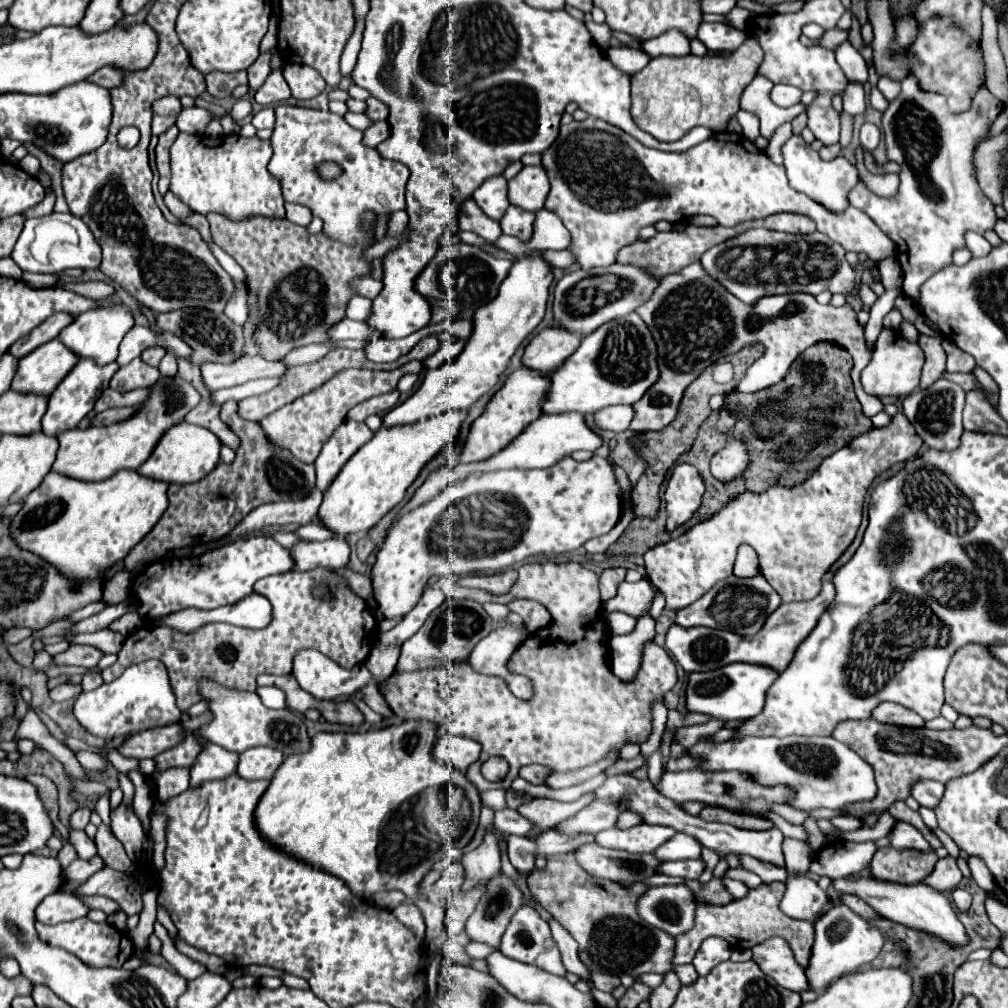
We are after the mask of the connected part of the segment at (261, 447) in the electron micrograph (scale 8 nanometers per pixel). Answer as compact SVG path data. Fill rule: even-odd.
M234 400L222 404L222 420L240 438L234 462L218 462L216 470L212 470L212 474L206 474L198 482L170 484L166 512L162 514L160 522L156 522L156 526L146 534L146 538L134 546L132 554L128 554L128 558L124 560L124 570L132 572L134 566L162 558L172 550L216 542L260 504L302 500L316 488L314 464L304 464L290 452L274 448L266 440L258 422L248 422L238 416L238 406Z

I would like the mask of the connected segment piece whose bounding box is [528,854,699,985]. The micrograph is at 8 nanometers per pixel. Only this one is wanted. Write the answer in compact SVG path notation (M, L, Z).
M556 854L548 858L548 864L544 870L534 870L528 876L528 888L534 896L534 900L546 908L550 914L554 914L560 924L572 934L572 938L578 942L580 948L580 960L584 966L588 966L590 972L608 972L614 976L630 974L632 978L638 978L640 974L656 973L666 974L674 970L682 985L694 983L699 975L692 963L674 966L672 956L674 956L674 938L650 924L646 924L638 914L636 914L636 898L646 890L644 884L636 884L634 890L628 890L612 880L600 880L592 878L580 866L576 864L572 854Z

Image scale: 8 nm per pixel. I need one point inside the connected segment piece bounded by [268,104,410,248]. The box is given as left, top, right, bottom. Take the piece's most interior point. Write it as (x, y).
(302, 136)

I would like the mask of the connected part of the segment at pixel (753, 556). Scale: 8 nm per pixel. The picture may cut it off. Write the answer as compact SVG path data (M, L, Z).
M749 545L738 548L733 574L739 578L749 578L759 573L758 556Z

